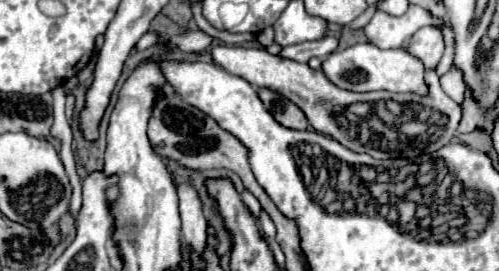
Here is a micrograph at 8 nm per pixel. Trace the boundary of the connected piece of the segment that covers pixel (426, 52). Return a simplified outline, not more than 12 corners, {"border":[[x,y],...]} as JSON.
{"border":[[435,26],[409,38],[405,50],[423,62],[425,70],[439,64],[445,50]]}

